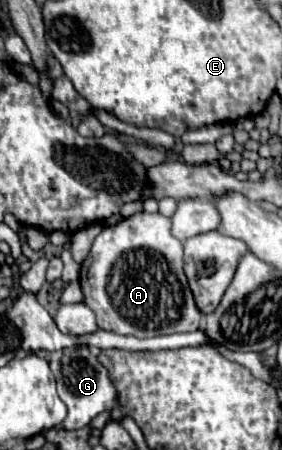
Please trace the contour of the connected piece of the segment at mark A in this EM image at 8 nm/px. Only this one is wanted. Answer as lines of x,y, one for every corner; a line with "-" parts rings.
135,213
117,225
107,225
93,241
91,253
81,265
81,289
85,305
97,315
97,325
105,331
119,335
133,335
139,339
197,331
201,325
201,313
195,307
191,289
183,273
183,247
181,241
171,235
171,219
159,213

